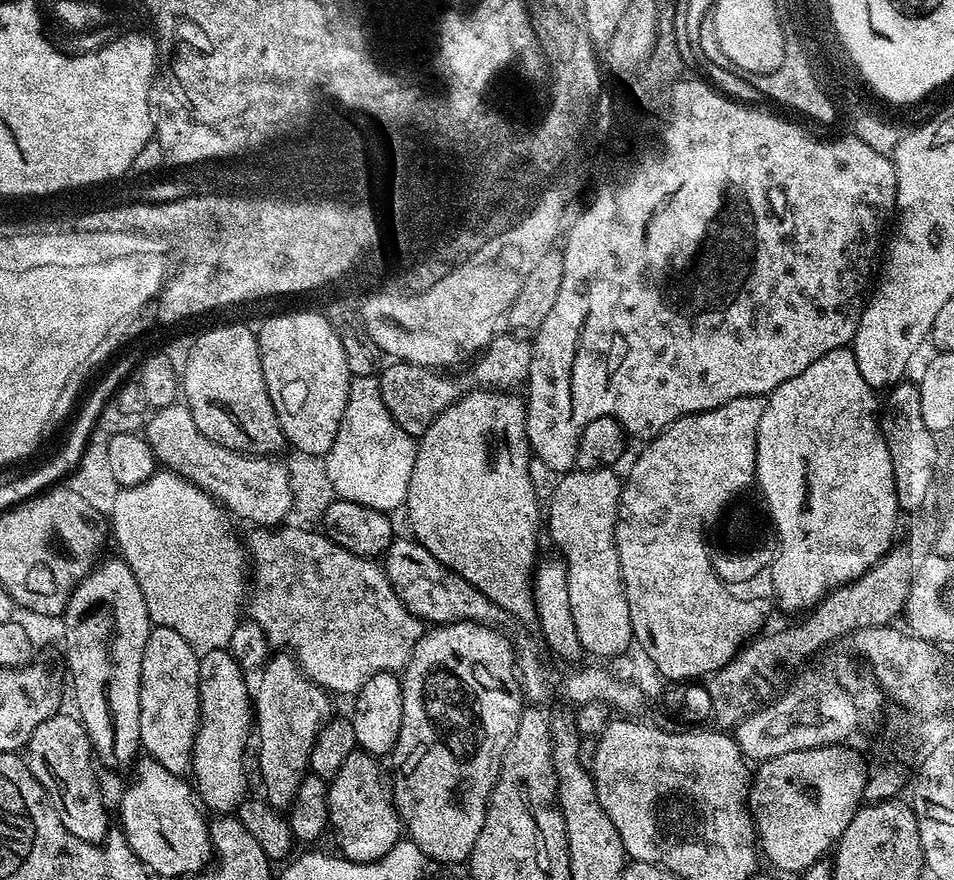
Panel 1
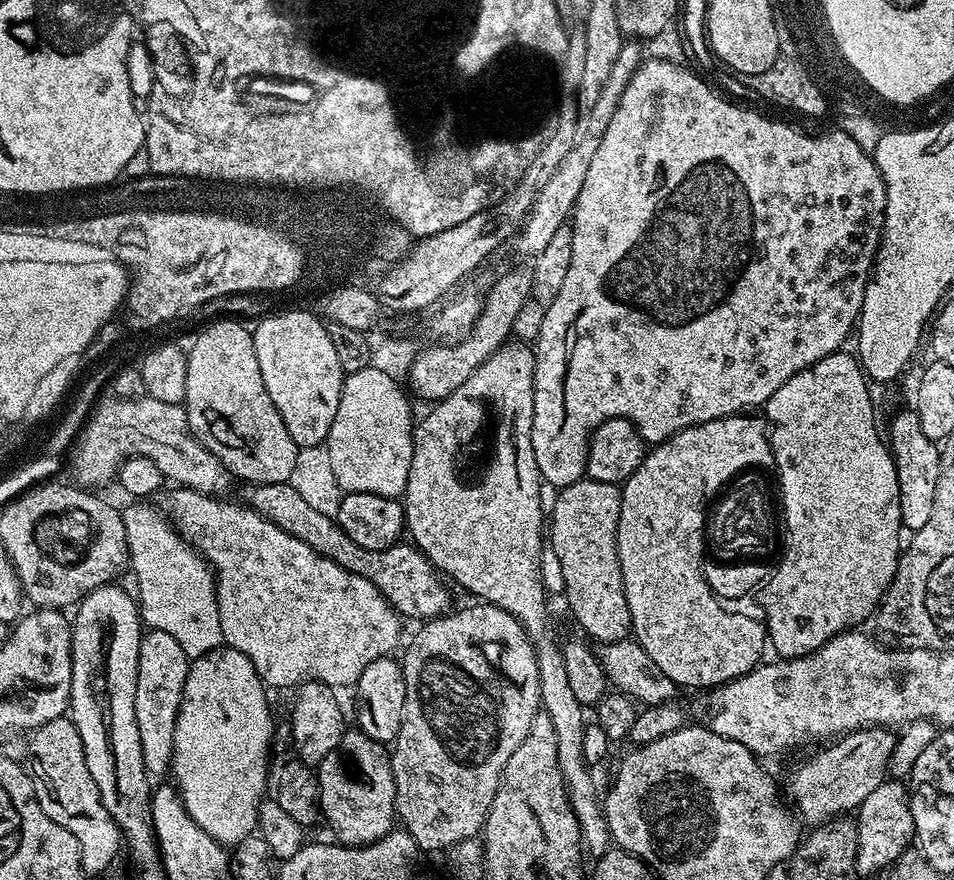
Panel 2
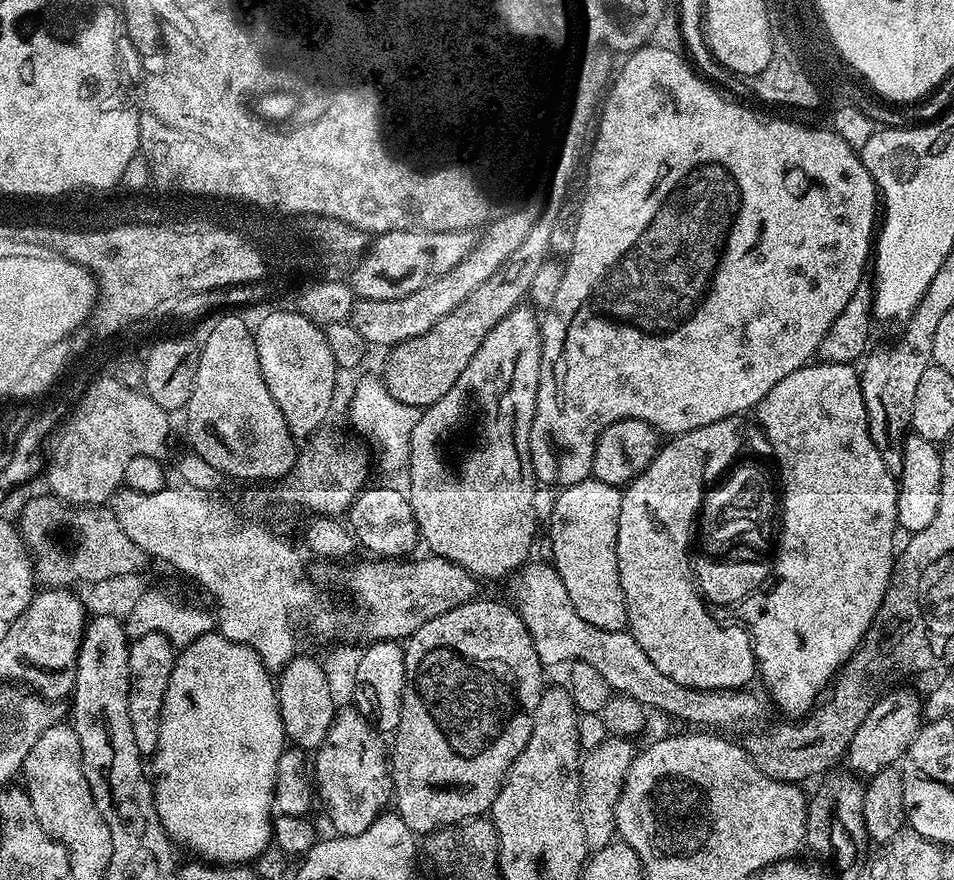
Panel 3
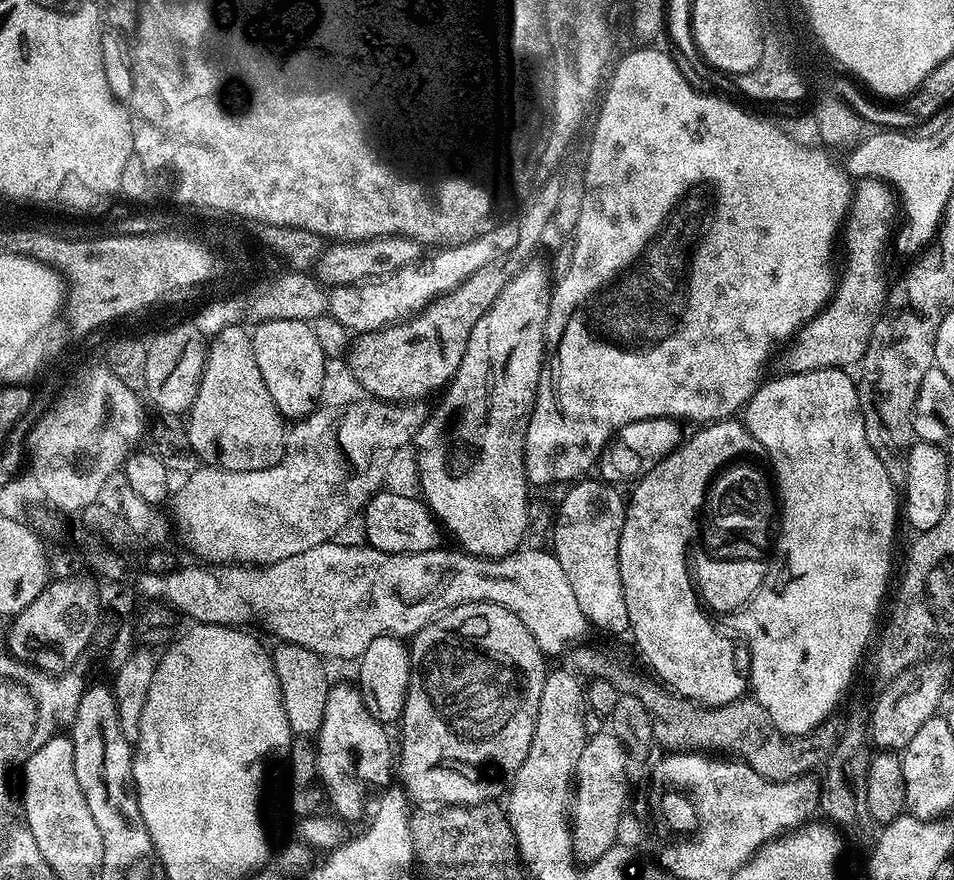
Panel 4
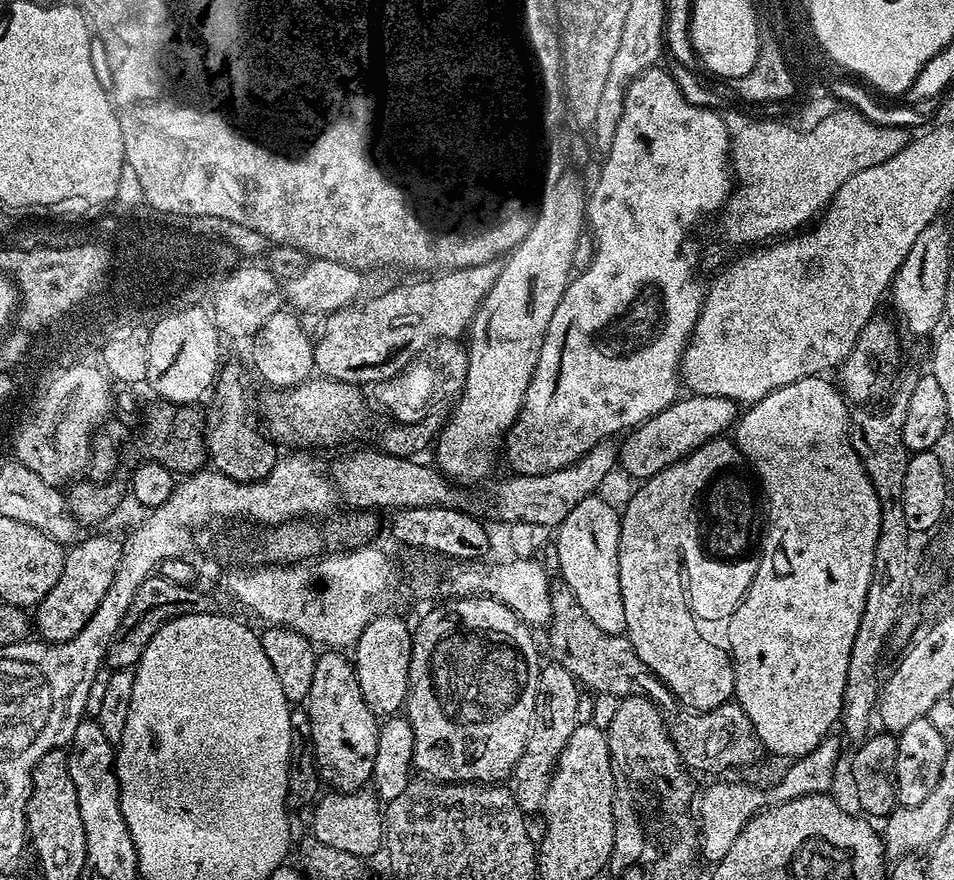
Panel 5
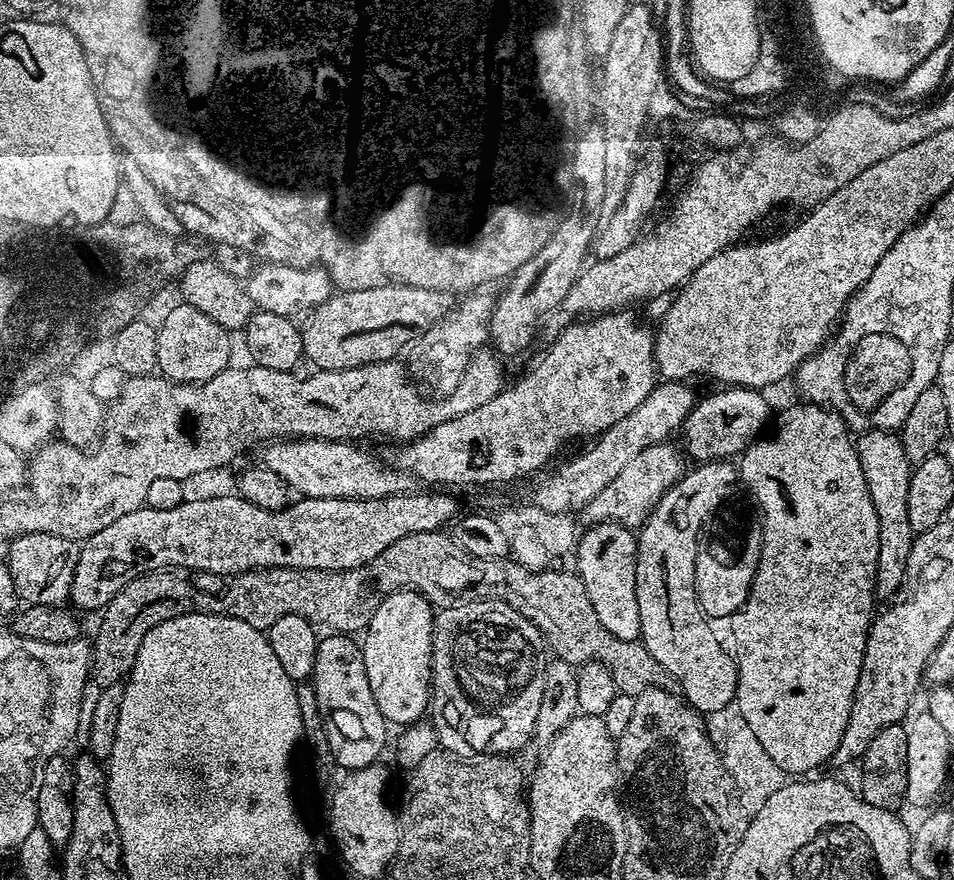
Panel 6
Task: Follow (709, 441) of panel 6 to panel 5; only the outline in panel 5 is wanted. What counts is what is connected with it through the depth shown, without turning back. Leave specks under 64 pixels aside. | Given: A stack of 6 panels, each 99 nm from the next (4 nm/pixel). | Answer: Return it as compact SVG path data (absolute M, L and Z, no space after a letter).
M688 394L688 397L678 398L666 410L654 414L645 420L643 424L631 429L623 437L624 441L618 444L618 464L628 476L633 476L636 482L649 480L654 474L662 469L670 467L678 462L683 456L688 456L694 450L698 450L707 440L714 440L725 435L724 432L733 427L738 419L738 405L734 400L727 400L725 396L701 396L699 394Z

